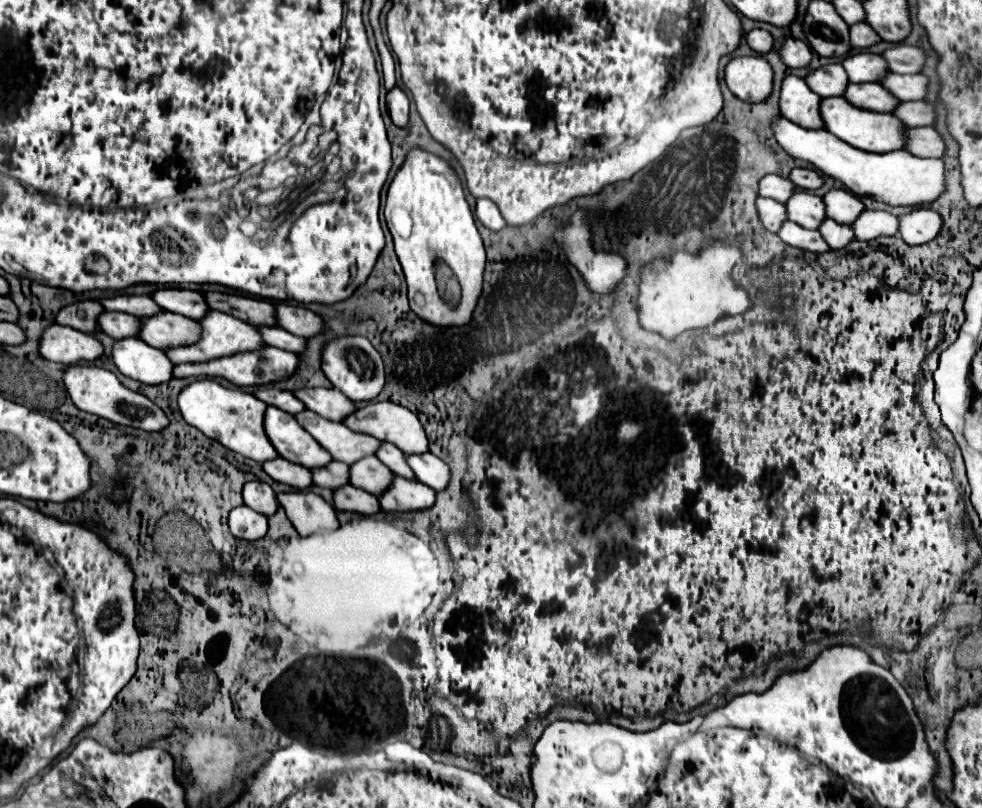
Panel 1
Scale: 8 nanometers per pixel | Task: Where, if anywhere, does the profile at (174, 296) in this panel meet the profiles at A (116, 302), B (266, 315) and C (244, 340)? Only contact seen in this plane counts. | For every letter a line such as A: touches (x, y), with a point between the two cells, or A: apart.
A: touches (156, 302)
B: touches (204, 300)
C: touches (201, 315)

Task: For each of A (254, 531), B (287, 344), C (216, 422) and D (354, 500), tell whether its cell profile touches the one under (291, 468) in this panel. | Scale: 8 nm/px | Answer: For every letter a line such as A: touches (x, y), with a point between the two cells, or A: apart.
A: apart
B: apart
C: touches (268, 459)
D: apart

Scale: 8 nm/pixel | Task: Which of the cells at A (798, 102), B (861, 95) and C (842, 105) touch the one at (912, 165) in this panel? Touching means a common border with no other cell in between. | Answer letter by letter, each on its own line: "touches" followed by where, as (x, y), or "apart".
A: touches (799, 124)
B: apart
C: touches (855, 146)

